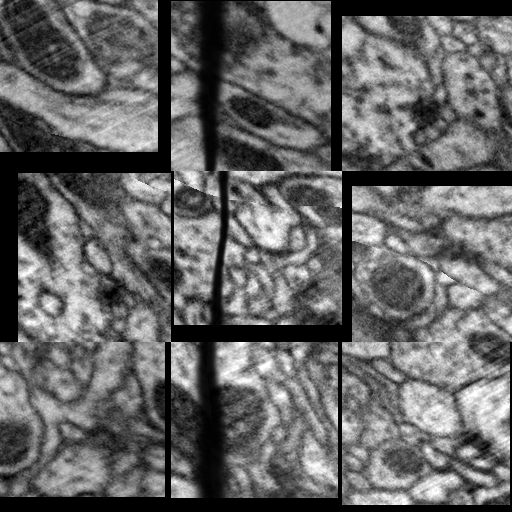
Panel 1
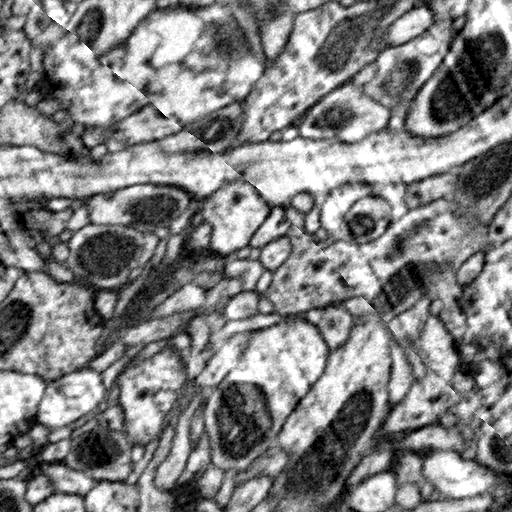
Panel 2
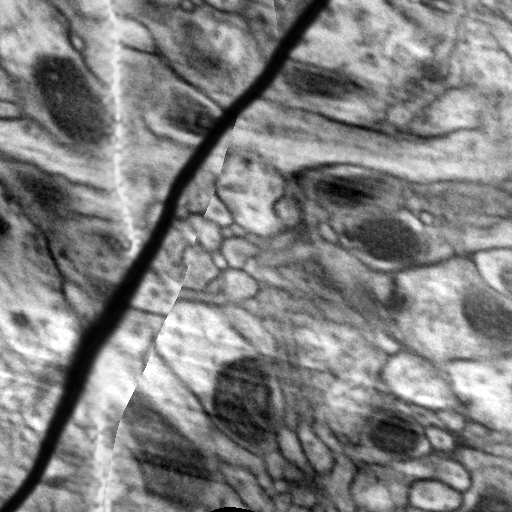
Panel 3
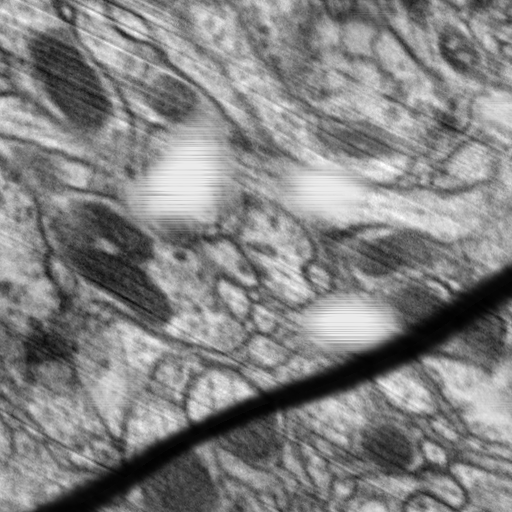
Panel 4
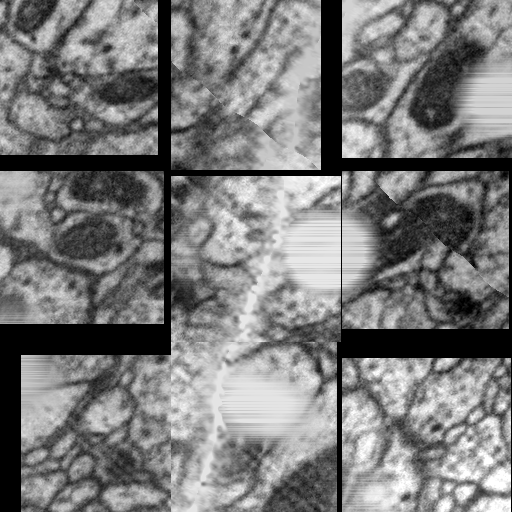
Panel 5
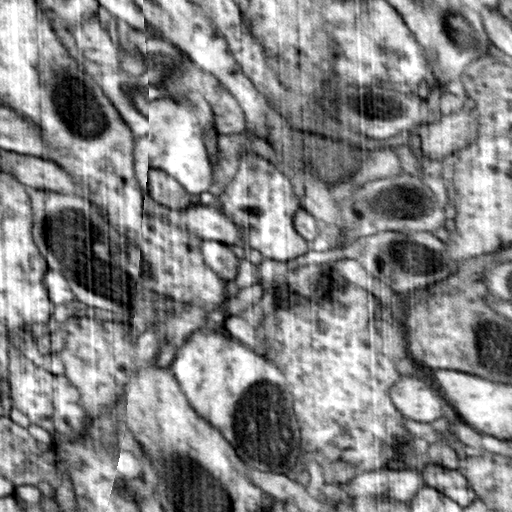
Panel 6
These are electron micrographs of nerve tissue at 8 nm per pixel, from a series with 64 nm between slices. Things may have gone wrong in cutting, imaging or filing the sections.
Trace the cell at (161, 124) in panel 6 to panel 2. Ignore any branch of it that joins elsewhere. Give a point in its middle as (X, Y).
(334, 205)

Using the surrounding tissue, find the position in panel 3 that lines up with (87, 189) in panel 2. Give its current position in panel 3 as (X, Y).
(402, 170)

